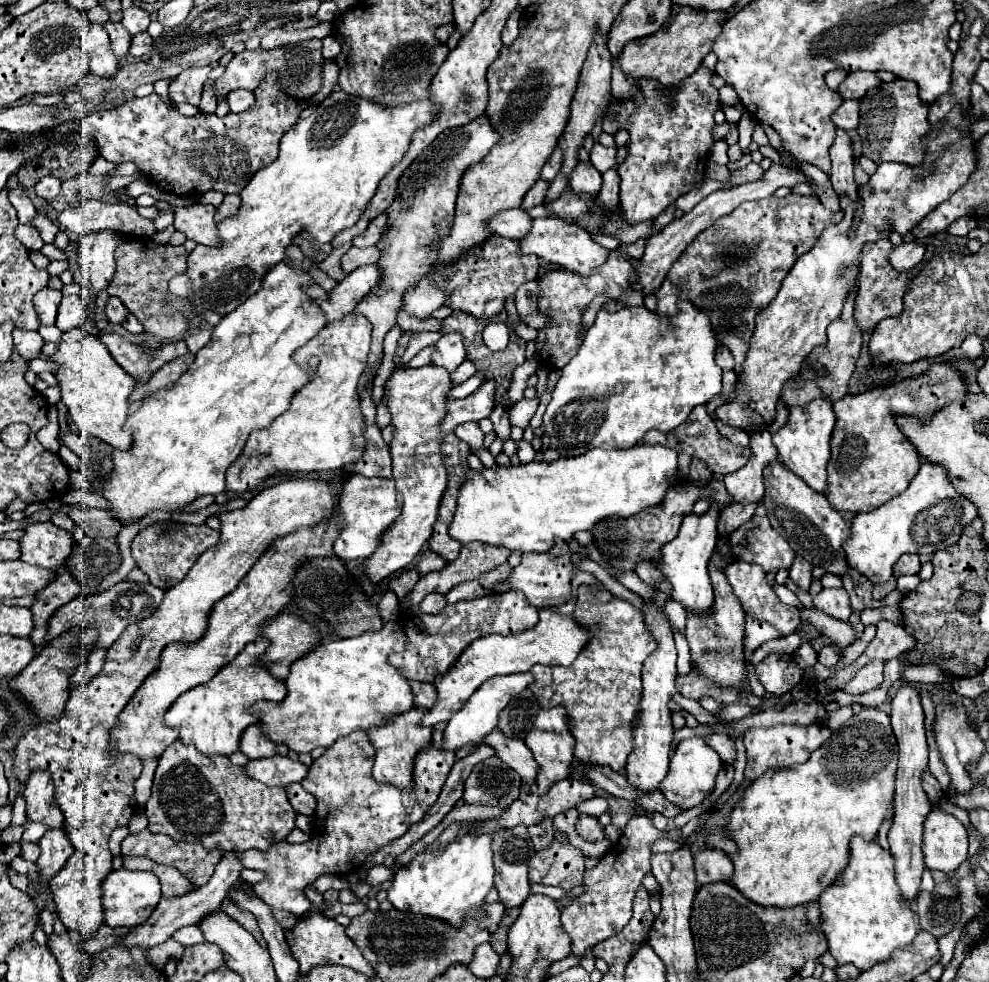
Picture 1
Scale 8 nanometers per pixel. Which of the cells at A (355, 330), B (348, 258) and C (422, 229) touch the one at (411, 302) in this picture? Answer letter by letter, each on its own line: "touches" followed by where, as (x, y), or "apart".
A: apart
B: apart
C: touches (412, 287)

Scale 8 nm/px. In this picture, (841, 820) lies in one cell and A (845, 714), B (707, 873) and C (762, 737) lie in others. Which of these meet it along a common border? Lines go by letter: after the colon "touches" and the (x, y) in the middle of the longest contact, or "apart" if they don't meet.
A: touches (843, 723)
B: touches (731, 864)
C: touches (792, 764)

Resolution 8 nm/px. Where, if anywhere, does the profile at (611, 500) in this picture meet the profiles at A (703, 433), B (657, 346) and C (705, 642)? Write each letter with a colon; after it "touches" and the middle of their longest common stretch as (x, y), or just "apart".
A: touches (665, 446)
B: touches (599, 448)
C: apart

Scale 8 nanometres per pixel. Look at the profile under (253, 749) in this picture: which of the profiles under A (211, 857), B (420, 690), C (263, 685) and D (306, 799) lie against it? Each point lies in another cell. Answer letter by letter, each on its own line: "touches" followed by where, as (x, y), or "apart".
A: apart
B: apart
C: touches (242, 732)
D: apart

